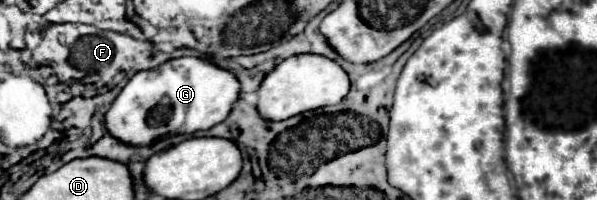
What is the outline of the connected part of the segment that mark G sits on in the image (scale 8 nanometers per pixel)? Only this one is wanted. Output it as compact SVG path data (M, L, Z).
M175 58L165 62L163 66L141 70L127 82L127 86L121 90L121 94L115 98L109 112L105 114L107 130L113 138L119 138L133 146L153 144L165 134L193 134L199 130L209 130L211 126L223 122L229 116L231 108L239 98L239 92L239 80L229 70L223 70L221 66L215 66L201 58Z

